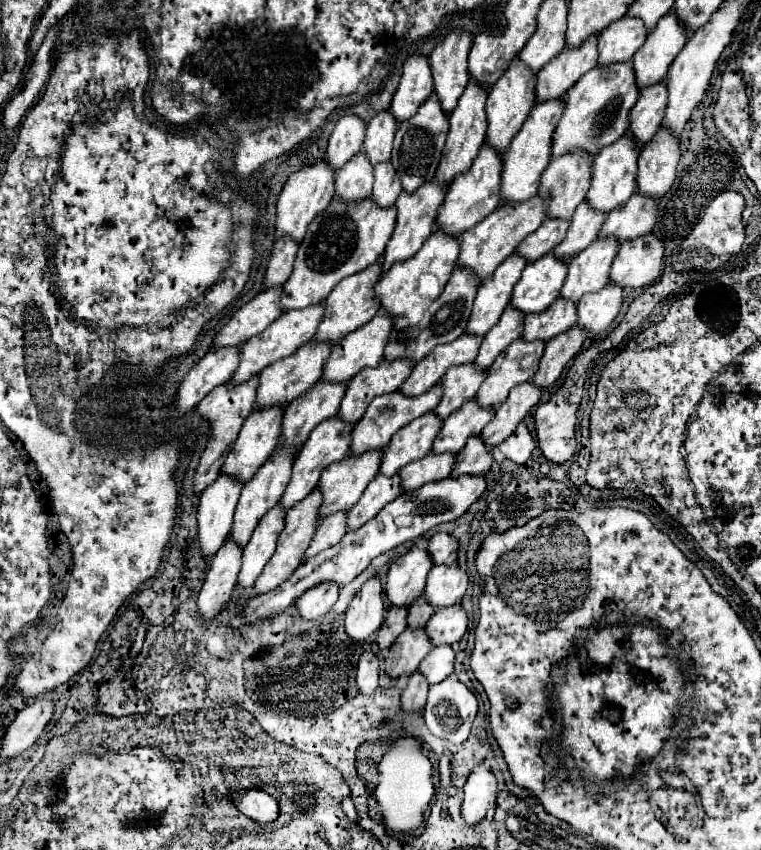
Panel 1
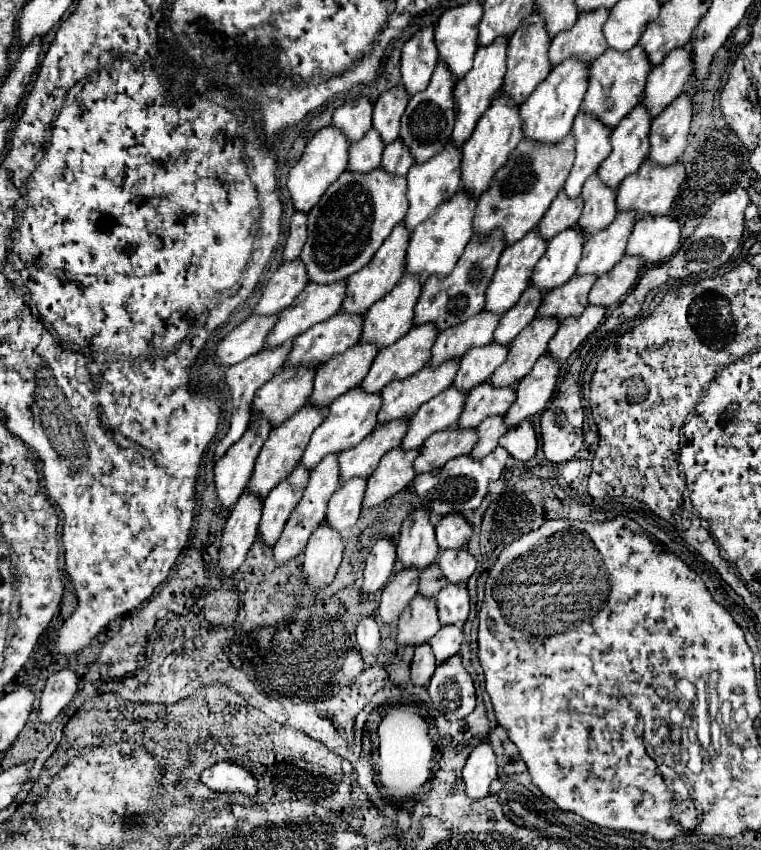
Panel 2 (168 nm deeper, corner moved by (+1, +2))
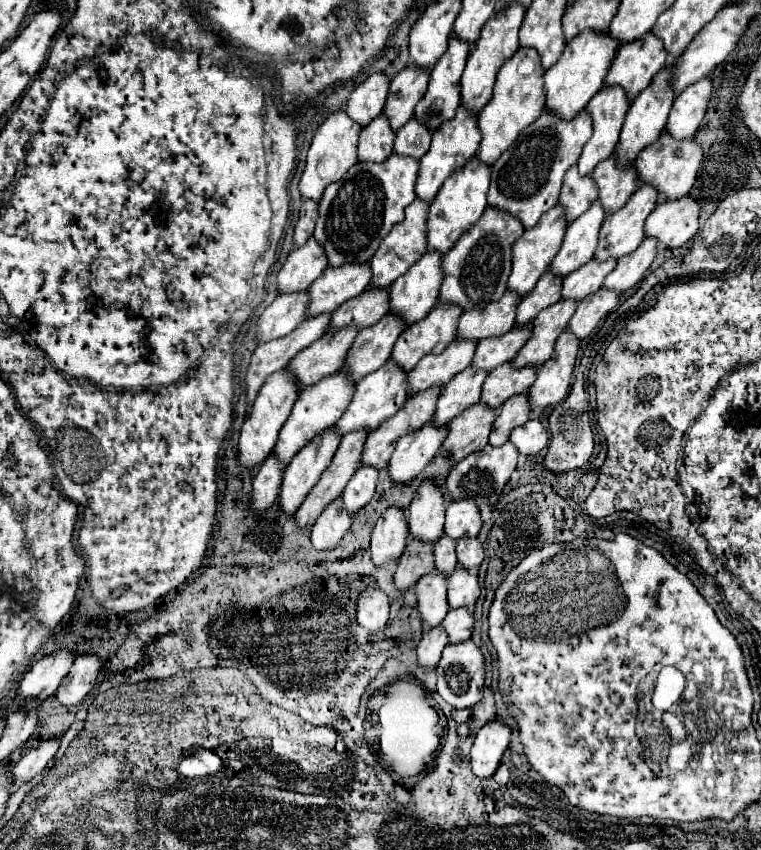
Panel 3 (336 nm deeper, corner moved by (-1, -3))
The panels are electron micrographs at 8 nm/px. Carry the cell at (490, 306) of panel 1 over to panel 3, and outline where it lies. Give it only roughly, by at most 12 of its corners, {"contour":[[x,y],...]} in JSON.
{"contour":[[560,206],[512,246],[506,284],[520,298],[558,254],[566,222]]}

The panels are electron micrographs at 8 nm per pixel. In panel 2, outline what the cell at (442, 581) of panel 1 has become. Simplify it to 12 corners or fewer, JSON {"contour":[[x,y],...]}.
{"contour":[[466,549],[438,557],[448,583],[468,581],[476,559]]}

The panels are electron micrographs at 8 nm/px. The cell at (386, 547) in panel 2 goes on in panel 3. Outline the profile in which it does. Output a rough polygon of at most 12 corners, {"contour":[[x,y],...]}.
{"contour":[[388,508],[372,532],[372,562],[396,562],[408,542],[404,512]]}

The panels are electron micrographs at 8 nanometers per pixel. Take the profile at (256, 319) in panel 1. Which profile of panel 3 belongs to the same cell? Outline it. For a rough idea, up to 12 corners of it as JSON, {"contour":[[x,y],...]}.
{"contour":[[314,238],[294,248],[278,272],[278,294],[306,292],[324,274]]}

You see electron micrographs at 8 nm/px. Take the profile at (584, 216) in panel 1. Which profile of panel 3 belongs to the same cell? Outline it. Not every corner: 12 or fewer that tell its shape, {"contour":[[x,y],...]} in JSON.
{"contour":[[600,162],[592,178],[604,212],[622,208],[638,188],[634,168]]}

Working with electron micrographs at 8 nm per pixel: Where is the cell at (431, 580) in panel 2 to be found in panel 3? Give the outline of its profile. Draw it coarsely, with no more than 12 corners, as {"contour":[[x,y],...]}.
{"contour":[[442,536],[434,546],[436,572],[456,568],[456,542]]}

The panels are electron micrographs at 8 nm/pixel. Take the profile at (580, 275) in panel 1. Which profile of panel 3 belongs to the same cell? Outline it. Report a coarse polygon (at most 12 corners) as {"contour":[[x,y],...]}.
{"contour":[[642,184],[600,228],[596,262],[620,260],[644,240],[658,194]]}

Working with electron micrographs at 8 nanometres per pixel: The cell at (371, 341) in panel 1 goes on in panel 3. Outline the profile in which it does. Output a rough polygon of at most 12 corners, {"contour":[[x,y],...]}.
{"contour":[[426,252],[390,286],[390,314],[406,326],[434,308],[440,254]]}

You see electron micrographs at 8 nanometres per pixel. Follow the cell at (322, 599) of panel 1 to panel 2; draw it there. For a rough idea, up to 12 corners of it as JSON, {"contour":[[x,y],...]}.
{"contour":[[322,523],[304,551],[308,585],[332,583],[344,541]]}

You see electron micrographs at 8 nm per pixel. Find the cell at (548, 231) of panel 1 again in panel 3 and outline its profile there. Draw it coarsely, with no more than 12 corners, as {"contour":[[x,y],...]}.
{"contour":[[566,172],[558,204],[574,222],[596,202],[592,176]]}

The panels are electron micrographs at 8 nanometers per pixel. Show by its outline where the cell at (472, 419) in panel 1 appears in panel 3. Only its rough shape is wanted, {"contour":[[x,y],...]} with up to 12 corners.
{"contour":[[510,362],[484,380],[482,404],[496,410],[514,394],[526,394],[534,368]]}

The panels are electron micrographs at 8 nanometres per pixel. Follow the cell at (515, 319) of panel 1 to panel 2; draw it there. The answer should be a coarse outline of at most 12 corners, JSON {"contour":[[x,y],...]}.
{"contour":[[530,285],[502,315],[494,341],[512,343],[536,317],[544,293]]}

